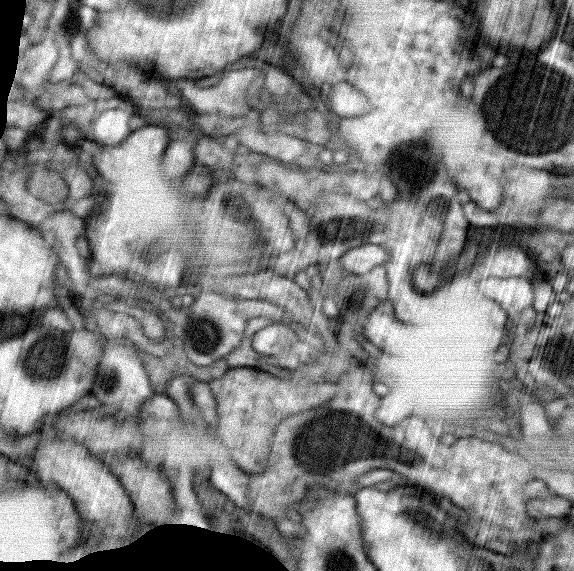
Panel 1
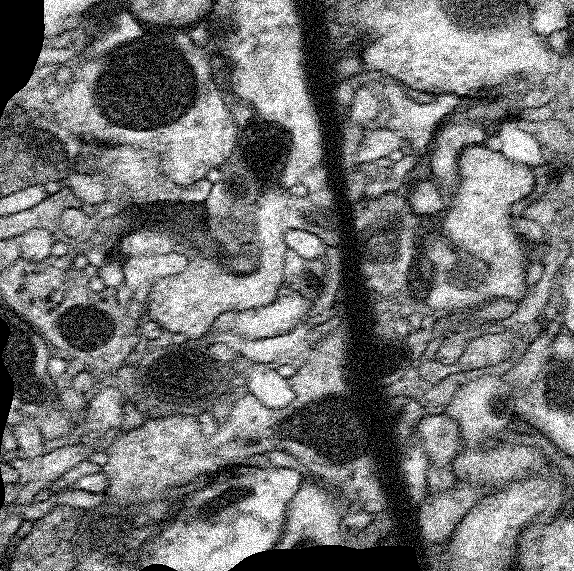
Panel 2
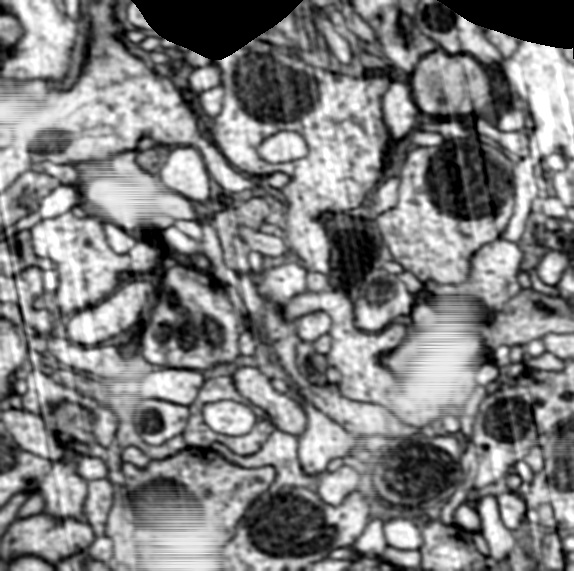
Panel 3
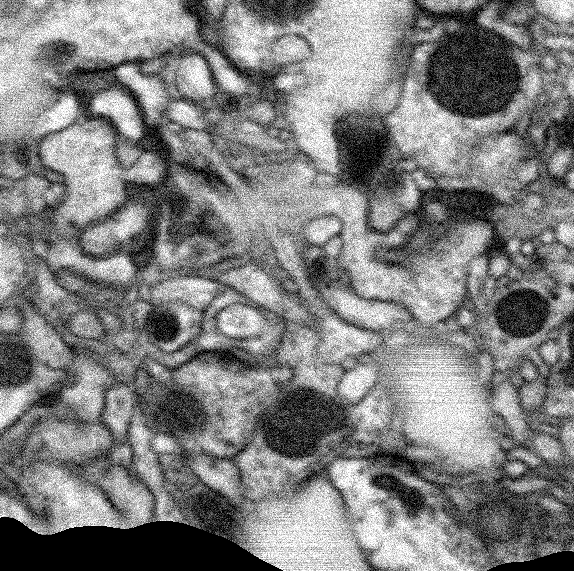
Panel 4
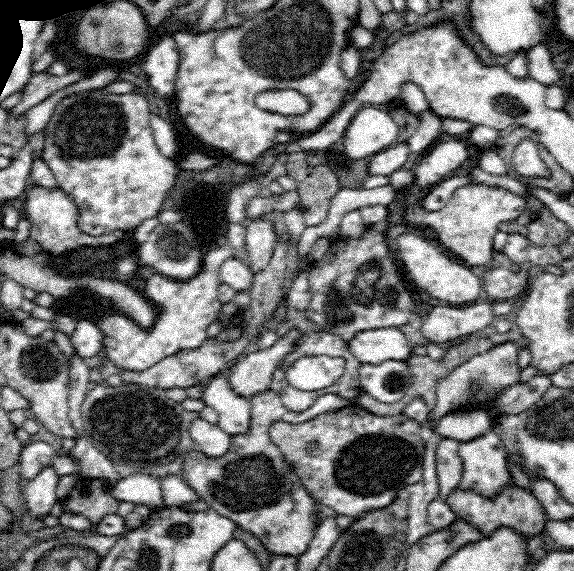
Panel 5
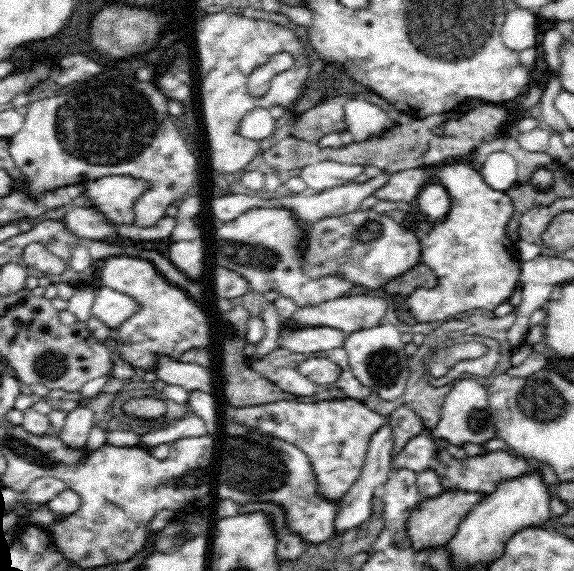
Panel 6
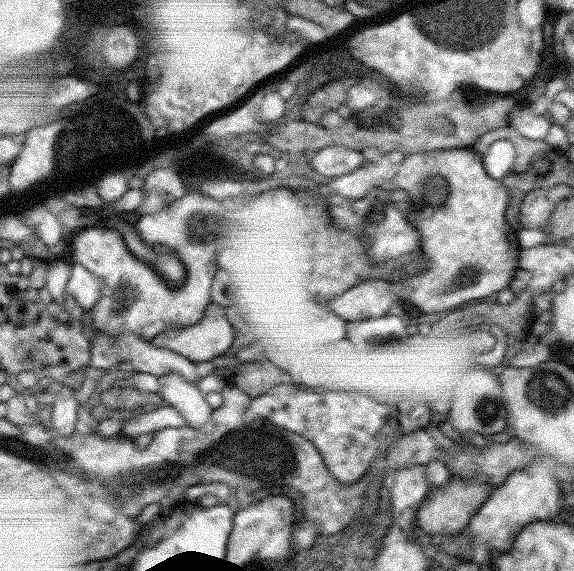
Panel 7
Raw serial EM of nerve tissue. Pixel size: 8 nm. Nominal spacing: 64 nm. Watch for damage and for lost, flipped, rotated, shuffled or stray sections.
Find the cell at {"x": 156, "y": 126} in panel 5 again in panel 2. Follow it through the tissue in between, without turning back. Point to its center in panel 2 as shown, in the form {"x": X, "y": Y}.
{"x": 242, "y": 116}

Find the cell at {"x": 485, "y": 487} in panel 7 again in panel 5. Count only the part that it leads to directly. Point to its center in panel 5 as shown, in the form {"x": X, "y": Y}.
{"x": 424, "y": 559}

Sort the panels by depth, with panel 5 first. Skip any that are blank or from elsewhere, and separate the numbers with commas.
5, 3, 4, 2, 1, 6, 7

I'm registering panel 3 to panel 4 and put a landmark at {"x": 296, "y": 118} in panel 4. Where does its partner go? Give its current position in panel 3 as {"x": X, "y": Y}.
{"x": 289, "y": 215}

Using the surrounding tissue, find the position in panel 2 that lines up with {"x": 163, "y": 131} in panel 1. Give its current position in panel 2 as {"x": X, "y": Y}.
{"x": 465, "y": 149}

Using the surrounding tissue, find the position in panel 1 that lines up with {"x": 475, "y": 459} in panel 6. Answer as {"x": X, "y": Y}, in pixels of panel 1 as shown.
{"x": 108, "y": 417}

